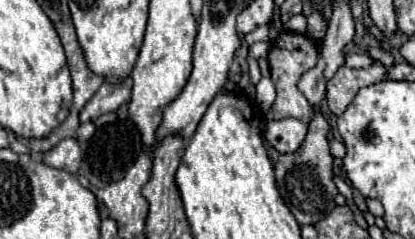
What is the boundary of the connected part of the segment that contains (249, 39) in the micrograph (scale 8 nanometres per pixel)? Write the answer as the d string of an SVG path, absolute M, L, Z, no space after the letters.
M270 23L260 25L260 27L256 27L252 33L244 35L244 45L246 45L246 47L250 47L250 45L256 43L256 41L266 41L266 43L270 43Z

